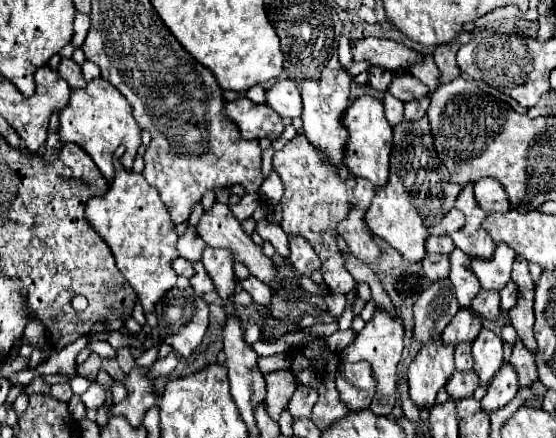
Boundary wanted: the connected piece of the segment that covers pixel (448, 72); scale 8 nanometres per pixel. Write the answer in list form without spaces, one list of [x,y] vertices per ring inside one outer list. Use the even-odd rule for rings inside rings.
[[[464,31],[454,41],[446,43],[446,45],[440,45],[440,51],[436,51],[436,65],[442,73],[442,83],[448,83],[448,81],[452,81],[460,75],[460,69],[456,65],[456,51],[462,43],[468,43],[473,37],[469,32]]]

